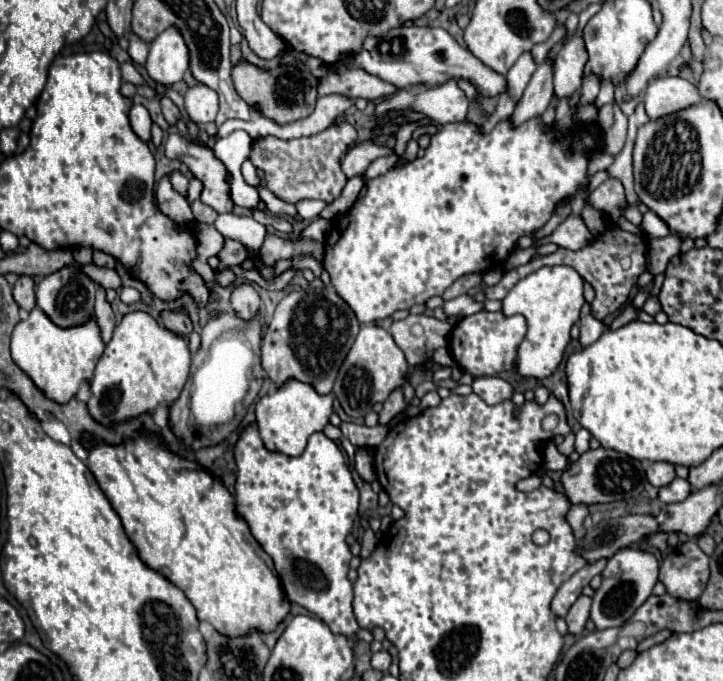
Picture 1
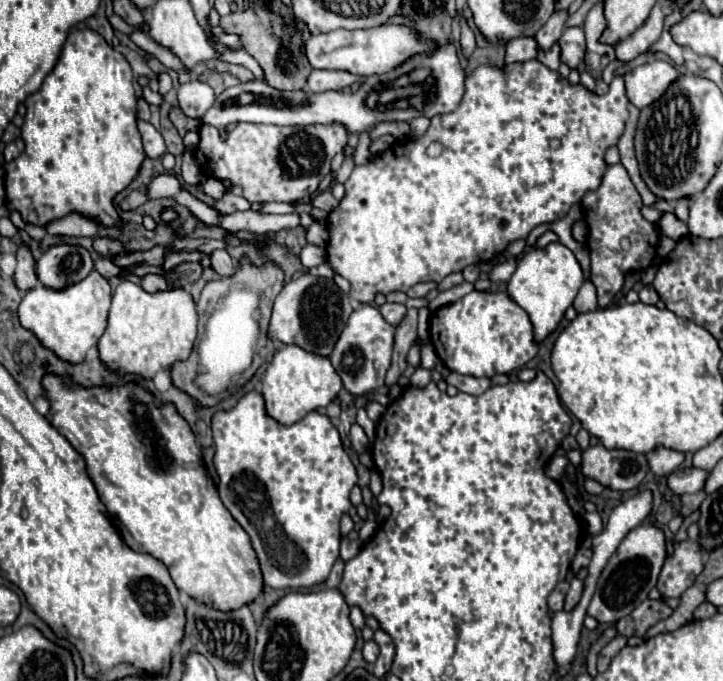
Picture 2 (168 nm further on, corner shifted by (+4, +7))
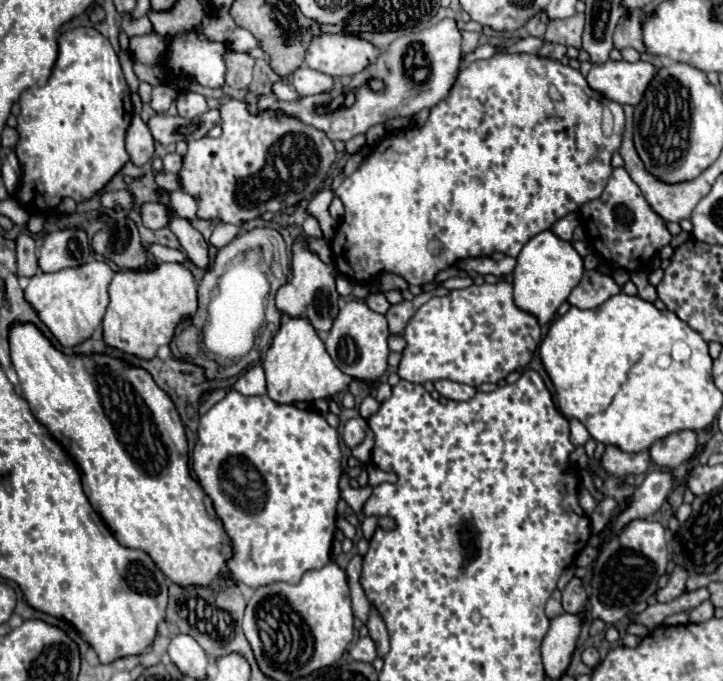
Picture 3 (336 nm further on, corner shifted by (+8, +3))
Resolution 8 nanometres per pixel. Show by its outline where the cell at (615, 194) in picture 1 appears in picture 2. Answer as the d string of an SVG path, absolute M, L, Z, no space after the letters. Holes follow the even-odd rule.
M622 164L608 166L600 188L586 192L586 196L582 198L582 206L586 210L588 248L592 260L590 280L598 288L598 306L604 308L622 288L624 278L630 270L644 270L652 264L656 250L648 240L652 240L652 234L656 234L658 228L640 214L644 204Z

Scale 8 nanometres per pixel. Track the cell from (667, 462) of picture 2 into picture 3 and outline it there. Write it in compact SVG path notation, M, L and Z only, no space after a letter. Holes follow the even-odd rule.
M678 432L658 440L650 448L650 458L656 466L674 470L680 464L688 462L696 450L696 432Z

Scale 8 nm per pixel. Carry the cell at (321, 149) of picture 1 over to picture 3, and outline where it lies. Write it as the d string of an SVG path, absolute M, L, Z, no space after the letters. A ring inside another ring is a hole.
M228 100L220 106L222 110L222 134L218 138L200 138L188 142L188 152L184 156L184 166L180 170L180 184L182 188L198 198L198 218L214 220L220 218L228 224L248 222L258 218L264 212L278 212L288 206L298 204L306 196L310 196L328 176L330 166L336 160L336 150L332 140L324 136L324 132L316 128L308 128L298 120L276 116L276 114L262 114L252 116L248 114L242 100Z

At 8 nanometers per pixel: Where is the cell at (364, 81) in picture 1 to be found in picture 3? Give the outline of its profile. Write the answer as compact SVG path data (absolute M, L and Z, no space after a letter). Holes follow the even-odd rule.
M302 66L292 74L292 84L300 96L310 96L310 94L320 94L320 92L332 90L334 78L328 74L316 72L308 66Z

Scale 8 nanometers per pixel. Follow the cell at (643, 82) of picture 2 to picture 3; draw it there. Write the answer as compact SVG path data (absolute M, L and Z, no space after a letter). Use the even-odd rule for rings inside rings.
M608 60L608 64L594 64L586 80L592 90L602 92L610 100L636 106L644 98L644 92L654 76L656 66L650 62L640 60L630 64L626 60Z

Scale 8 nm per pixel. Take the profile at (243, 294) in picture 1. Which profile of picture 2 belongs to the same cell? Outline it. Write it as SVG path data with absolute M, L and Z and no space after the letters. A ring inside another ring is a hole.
M226 250L210 252L210 268L216 270L220 276L232 276L234 274L234 264L232 264L232 258Z

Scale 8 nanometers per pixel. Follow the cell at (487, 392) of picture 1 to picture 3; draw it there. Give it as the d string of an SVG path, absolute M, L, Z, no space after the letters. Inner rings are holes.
M438 380L434 382L434 388L448 400L470 400L476 394L474 386L452 382L452 380Z

